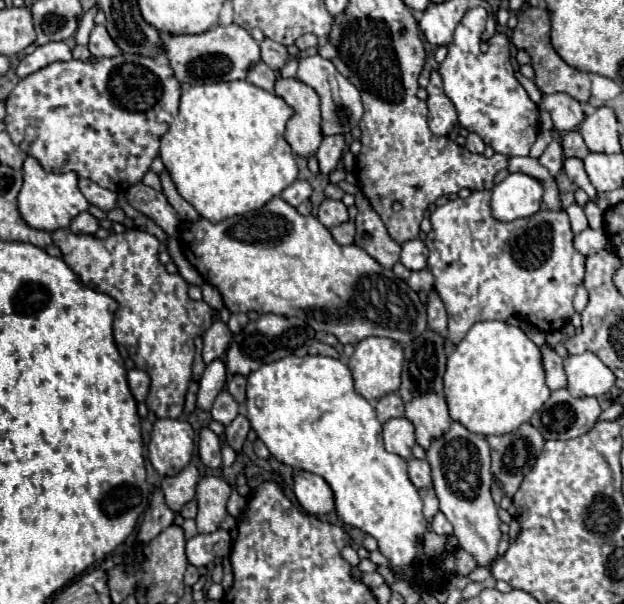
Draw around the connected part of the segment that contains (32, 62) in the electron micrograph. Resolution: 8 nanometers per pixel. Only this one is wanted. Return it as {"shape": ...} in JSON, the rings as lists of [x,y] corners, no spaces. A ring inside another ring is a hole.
{"shape":[[[64,41],[40,45],[40,47],[36,47],[34,53],[26,55],[20,61],[16,73],[18,73],[18,77],[26,77],[26,75],[30,75],[30,73],[54,63],[54,61],[70,61],[70,59],[72,59],[72,51]]]}

